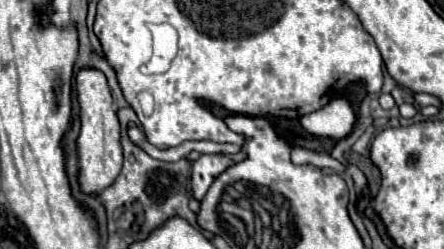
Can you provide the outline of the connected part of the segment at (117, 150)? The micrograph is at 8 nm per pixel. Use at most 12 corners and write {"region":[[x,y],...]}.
{"region":[[81,68],[79,184],[99,194],[123,164],[107,78]]}

